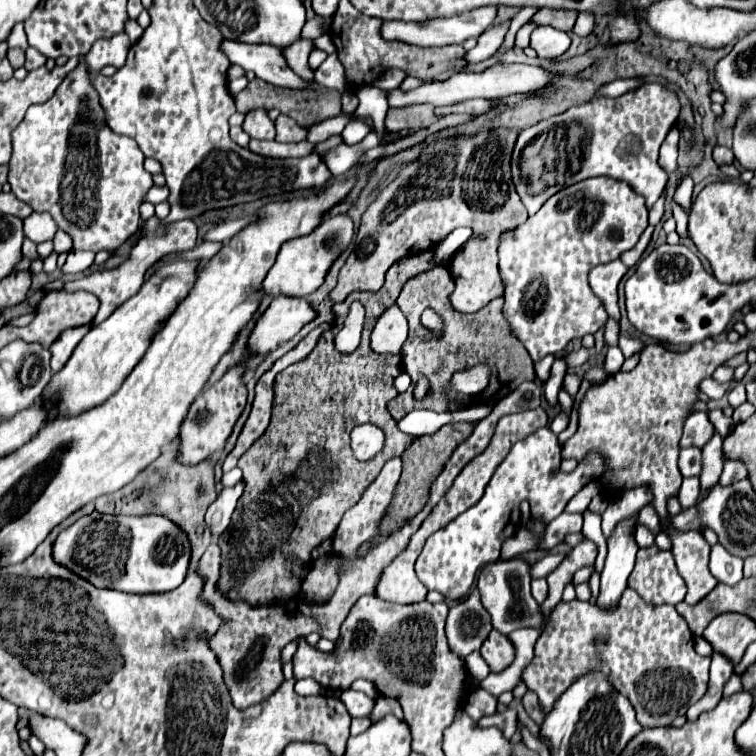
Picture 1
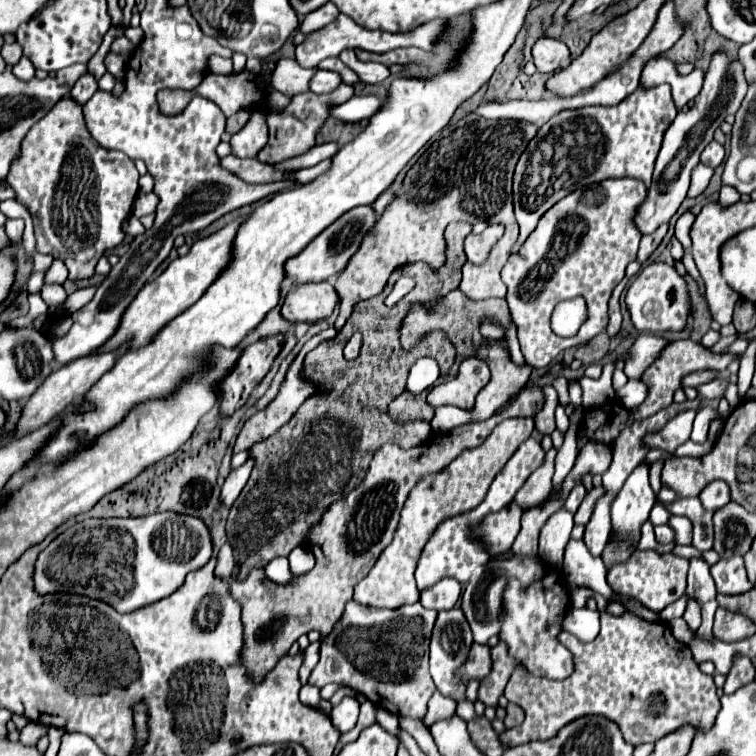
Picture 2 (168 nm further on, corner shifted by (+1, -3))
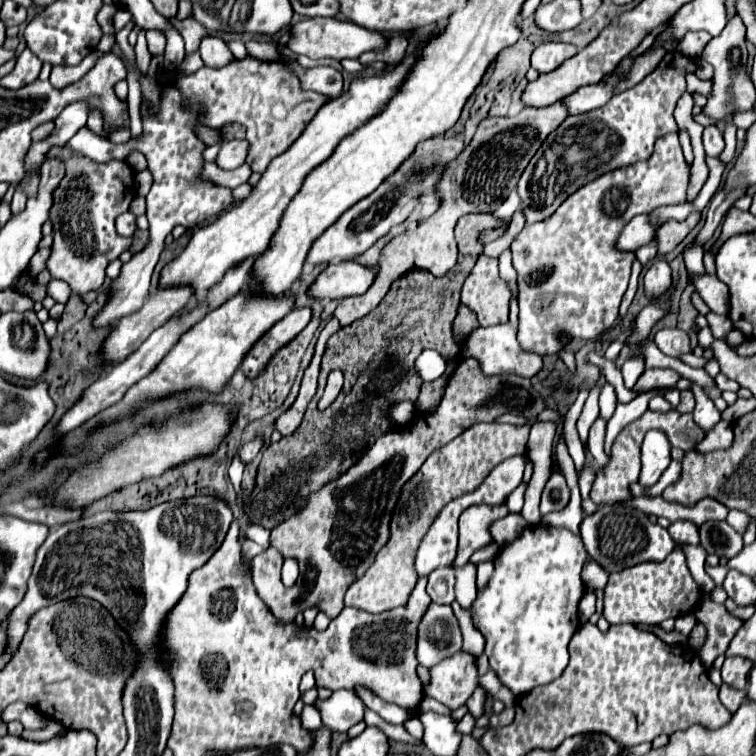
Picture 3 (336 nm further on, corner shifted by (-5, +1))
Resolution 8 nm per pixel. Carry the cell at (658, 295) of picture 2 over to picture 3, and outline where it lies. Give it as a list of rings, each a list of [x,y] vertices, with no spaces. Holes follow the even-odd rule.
[[[654,260],[644,278],[644,292],[648,298],[664,294],[672,284],[672,270],[666,260]]]

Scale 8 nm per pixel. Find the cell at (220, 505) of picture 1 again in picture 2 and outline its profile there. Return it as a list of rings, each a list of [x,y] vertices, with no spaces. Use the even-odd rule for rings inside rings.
[[[246,460],[240,468],[236,468],[234,472],[230,472],[230,476],[226,478],[226,482],[222,486],[222,492],[220,492],[220,504],[222,506],[230,508],[234,504],[234,500],[238,498],[238,494],[246,486],[250,470],[252,470],[252,460]]]

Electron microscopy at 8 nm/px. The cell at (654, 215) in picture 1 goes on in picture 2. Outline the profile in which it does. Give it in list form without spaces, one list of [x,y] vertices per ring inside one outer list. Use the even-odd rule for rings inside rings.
[[[716,52],[712,56],[710,70],[704,78],[704,86],[702,86],[700,94],[696,96],[694,106],[688,108],[686,112],[680,110],[676,120],[670,124],[670,128],[664,134],[664,142],[662,142],[662,148],[660,148],[656,164],[654,164],[652,186],[636,214],[636,226],[640,228],[642,234],[654,232],[658,226],[666,224],[674,216],[674,212],[678,210],[678,206],[682,204],[682,200],[688,194],[690,176],[692,176],[692,170],[700,164],[702,150],[712,142],[714,130],[724,122],[728,112],[734,114],[738,110],[738,106],[746,94],[746,88],[748,88],[748,84],[746,84],[742,66],[736,60],[726,58],[724,52]]]

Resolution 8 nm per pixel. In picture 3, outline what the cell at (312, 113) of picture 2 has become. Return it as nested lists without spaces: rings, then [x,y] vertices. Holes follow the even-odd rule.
[[[252,56],[234,58],[222,68],[204,66],[194,74],[178,78],[176,88],[184,90],[184,98],[196,98],[196,102],[188,102],[188,110],[206,110],[206,116],[200,118],[202,126],[214,128],[226,122],[240,122],[248,128],[246,140],[250,148],[246,164],[252,172],[264,172],[272,158],[286,152],[326,102],[324,96],[302,90],[296,74],[280,60],[264,62]]]

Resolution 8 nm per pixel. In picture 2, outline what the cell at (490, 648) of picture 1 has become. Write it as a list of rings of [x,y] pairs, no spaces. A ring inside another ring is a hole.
[[[472,644],[470,656],[462,668],[462,676],[470,678],[486,678],[492,670],[492,656],[488,644]]]

